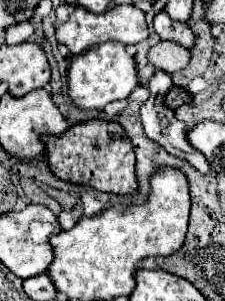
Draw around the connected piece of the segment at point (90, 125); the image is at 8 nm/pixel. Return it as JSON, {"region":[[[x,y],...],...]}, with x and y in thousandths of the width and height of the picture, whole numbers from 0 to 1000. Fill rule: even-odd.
{"region":[[[409,395],[311,422],[267,455],[196,455],[196,475],[222,561],[249,588],[524,648],[569,648],[604,635],[604,588],[596,588],[604,515],[533,409]]]}

